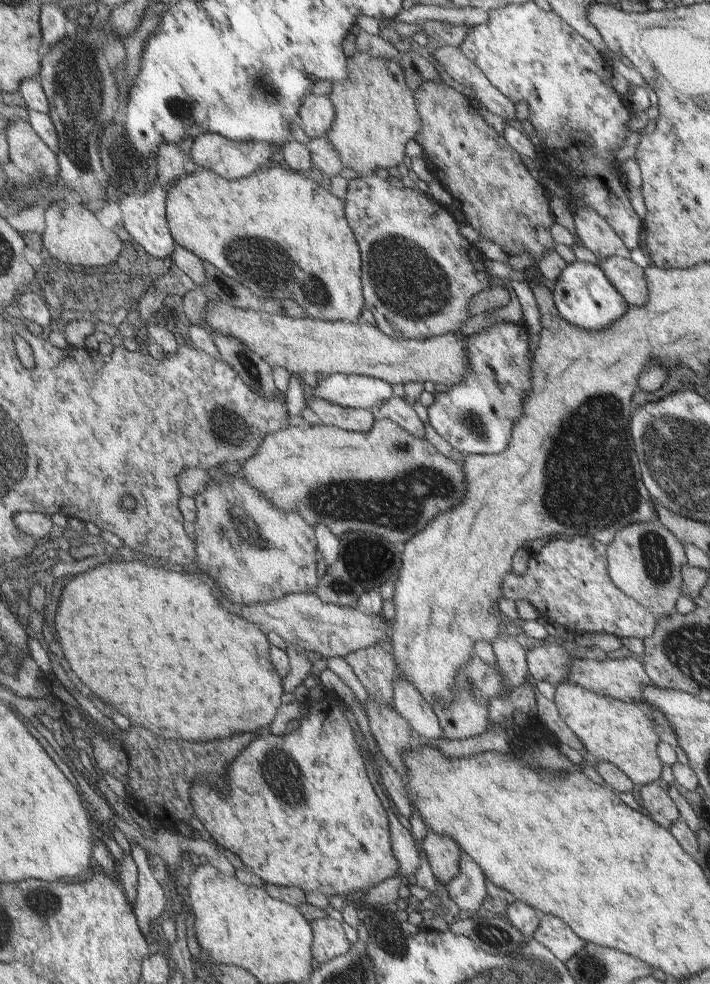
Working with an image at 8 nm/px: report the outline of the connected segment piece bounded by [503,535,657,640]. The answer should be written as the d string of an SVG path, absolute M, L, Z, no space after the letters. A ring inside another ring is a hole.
M592 536L572 537L571 540L557 538L540 548L539 553L529 553L526 569L519 574L512 570L504 579L504 598L507 600L527 600L537 610L539 618L545 623L556 623L569 634L601 632L626 638L647 639L656 630L657 619L644 607L613 584L608 575L607 545Z

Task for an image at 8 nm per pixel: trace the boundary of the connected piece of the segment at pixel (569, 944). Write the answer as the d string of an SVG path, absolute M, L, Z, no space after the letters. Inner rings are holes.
M539 914L539 924L532 934L532 938L544 945L562 963L567 962L585 946L579 938L559 917L555 915Z

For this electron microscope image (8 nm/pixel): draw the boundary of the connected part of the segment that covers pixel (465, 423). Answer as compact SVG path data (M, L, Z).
M497 321L491 326L483 327L480 331L472 333L468 336L468 364L467 371L465 372L463 380L449 386L447 392L434 391L432 393L433 401L427 407L428 423L433 427L433 430L437 432L437 434L441 436L443 440L445 440L445 442L449 442L449 444L453 448L455 448L455 450L459 450L459 452L461 452L463 459L468 455L499 454L501 451L505 450L505 447L508 446L509 439L511 439L512 428L516 426L516 422L521 418L522 414L524 413L524 410L522 408L525 404L524 398L526 397L526 393L529 393L530 388L532 387L531 384L533 350L531 350L532 354L530 354L530 349L527 345L527 342L529 342L529 333L526 331L526 328L523 327L523 324Z

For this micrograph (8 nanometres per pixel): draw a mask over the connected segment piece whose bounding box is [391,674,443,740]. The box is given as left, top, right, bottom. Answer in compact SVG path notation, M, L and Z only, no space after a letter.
M401 675L392 680L392 700L394 710L399 713L417 734L435 740L443 738L442 730L430 704L419 694L414 684Z

